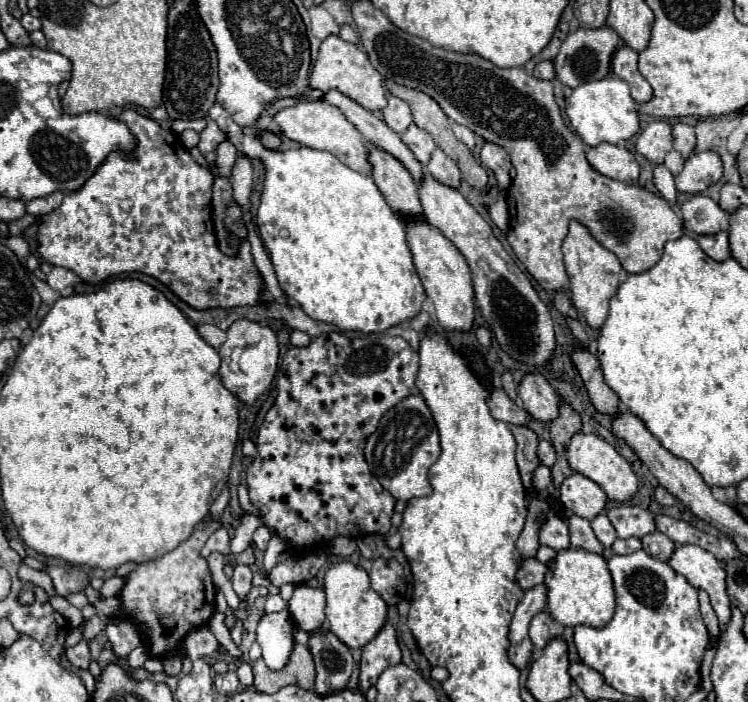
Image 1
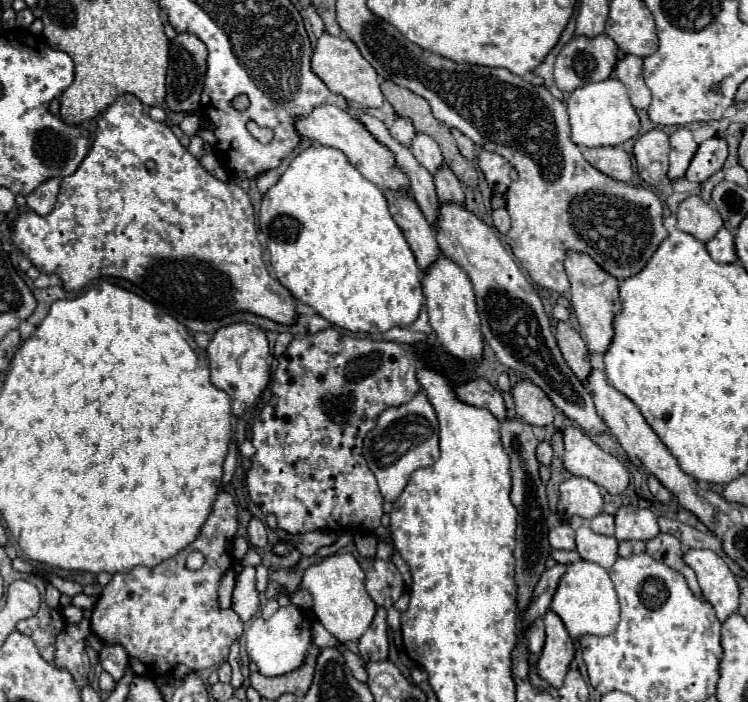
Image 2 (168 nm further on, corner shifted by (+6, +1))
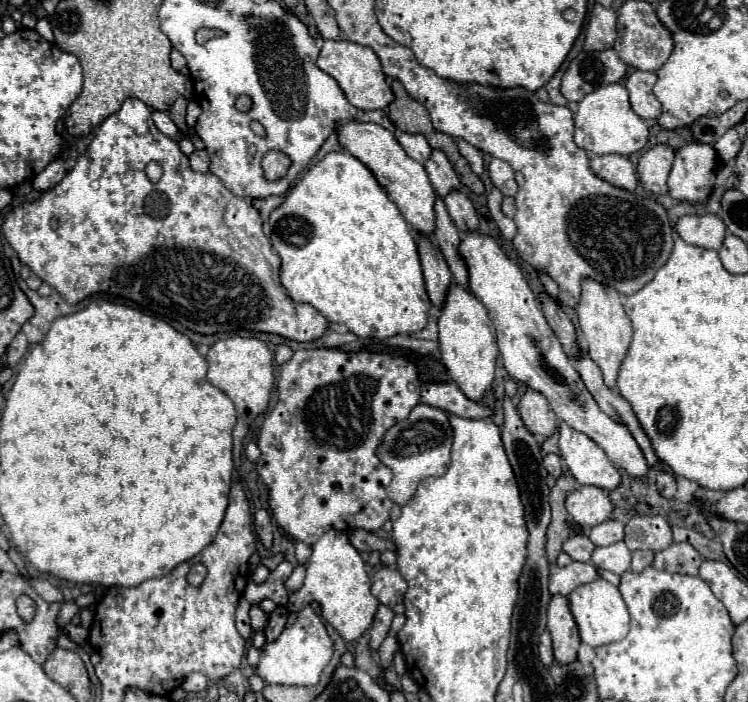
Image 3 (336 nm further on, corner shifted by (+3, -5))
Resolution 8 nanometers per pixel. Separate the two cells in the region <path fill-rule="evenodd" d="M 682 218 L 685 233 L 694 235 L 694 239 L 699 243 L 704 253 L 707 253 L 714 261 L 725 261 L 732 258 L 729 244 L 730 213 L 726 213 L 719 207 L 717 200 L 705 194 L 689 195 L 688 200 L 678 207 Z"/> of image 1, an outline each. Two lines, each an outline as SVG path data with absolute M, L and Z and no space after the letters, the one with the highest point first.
M705 194L689 195L678 211L684 232L690 235L716 235L730 229L730 213L723 211L717 200Z
M728 230L719 231L716 235L694 236L694 239L699 243L704 253L707 253L714 261L720 262L732 258Z

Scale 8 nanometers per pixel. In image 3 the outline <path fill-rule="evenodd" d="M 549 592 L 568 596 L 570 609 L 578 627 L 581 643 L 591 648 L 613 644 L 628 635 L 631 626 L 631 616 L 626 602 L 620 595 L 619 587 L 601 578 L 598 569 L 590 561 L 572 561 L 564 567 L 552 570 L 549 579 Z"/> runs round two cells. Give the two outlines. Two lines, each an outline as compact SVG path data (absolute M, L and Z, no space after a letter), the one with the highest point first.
M572 561L564 567L556 567L552 570L549 579L549 592L553 594L563 594L568 596L575 588L597 580L601 575L598 569L590 561Z
M597 578L588 584L578 586L568 595L570 609L578 627L581 643L591 648L613 644L628 635L631 626L631 616L626 602L620 595L619 587L614 586L604 578Z

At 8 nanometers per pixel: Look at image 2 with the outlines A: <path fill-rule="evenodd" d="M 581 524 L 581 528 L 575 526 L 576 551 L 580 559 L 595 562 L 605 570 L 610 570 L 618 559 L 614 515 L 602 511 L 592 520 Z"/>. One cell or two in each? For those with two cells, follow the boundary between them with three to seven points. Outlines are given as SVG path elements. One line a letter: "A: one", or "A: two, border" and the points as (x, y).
A: two, border (585, 523), (596, 533), (613, 536)

